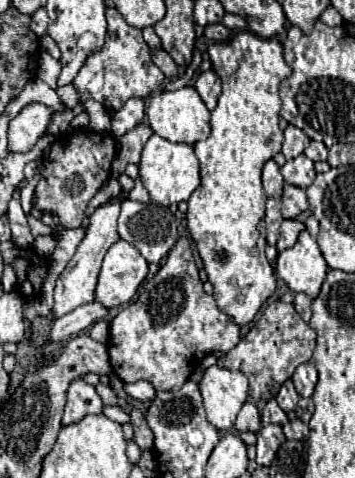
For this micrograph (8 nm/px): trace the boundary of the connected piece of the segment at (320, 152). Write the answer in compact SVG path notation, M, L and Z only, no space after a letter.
M312 141L312 143L306 147L304 155L310 157L312 161L326 161L326 157L328 157L328 149L326 149L326 145L324 145L322 141Z

